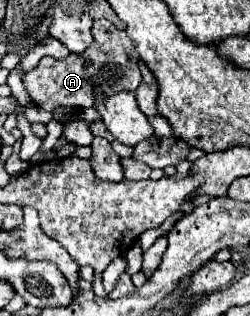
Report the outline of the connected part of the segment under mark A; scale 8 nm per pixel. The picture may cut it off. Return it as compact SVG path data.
M96 20L92 24L92 36L94 44L86 48L86 52L78 56L70 54L64 60L44 56L34 70L24 74L26 92L38 108L54 112L62 106L72 112L78 112L82 108L94 106L94 100L98 96L110 96L110 92L118 92L118 88L136 92L138 84L142 82L142 74L138 68L140 56L138 52L134 52L134 44L126 36L126 30L114 28L114 24L110 24L108 20Z

